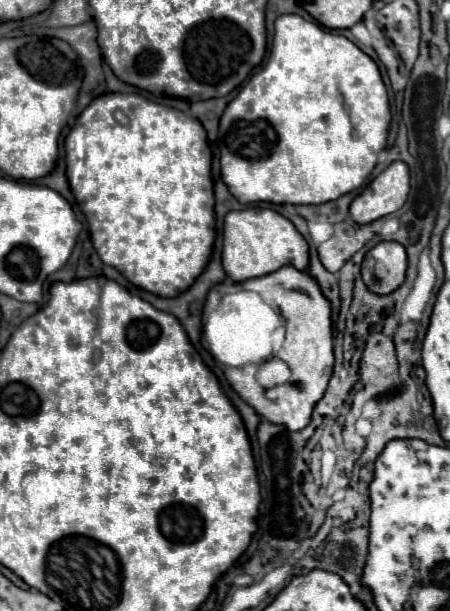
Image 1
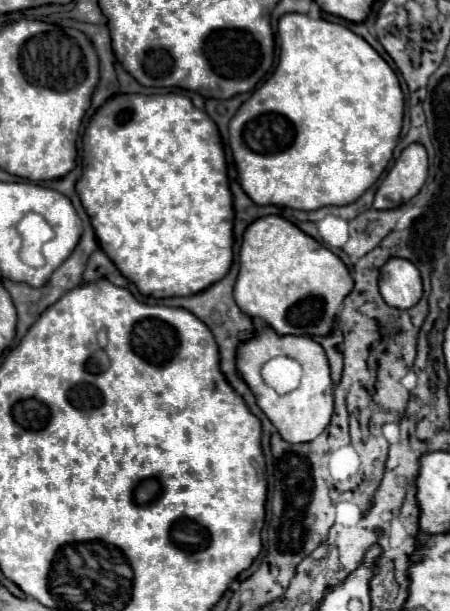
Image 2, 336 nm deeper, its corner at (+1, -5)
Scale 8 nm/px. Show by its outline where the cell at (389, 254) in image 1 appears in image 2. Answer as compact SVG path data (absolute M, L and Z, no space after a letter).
M394 257L380 271L380 293L390 307L414 307L424 293L420 271L410 261Z

